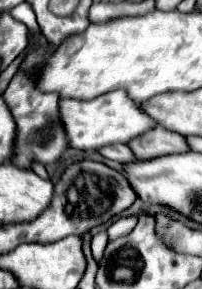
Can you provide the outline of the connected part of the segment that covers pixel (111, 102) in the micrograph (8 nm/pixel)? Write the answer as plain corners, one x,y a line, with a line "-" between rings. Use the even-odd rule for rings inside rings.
115,90
103,96
97,96
93,100
59,100
59,110
61,110
61,122
65,126
69,146
75,150
99,150
107,144
117,144
123,142
127,144
129,140
137,138
139,134
151,130
155,126
155,120
149,118
139,104
135,104
125,90

